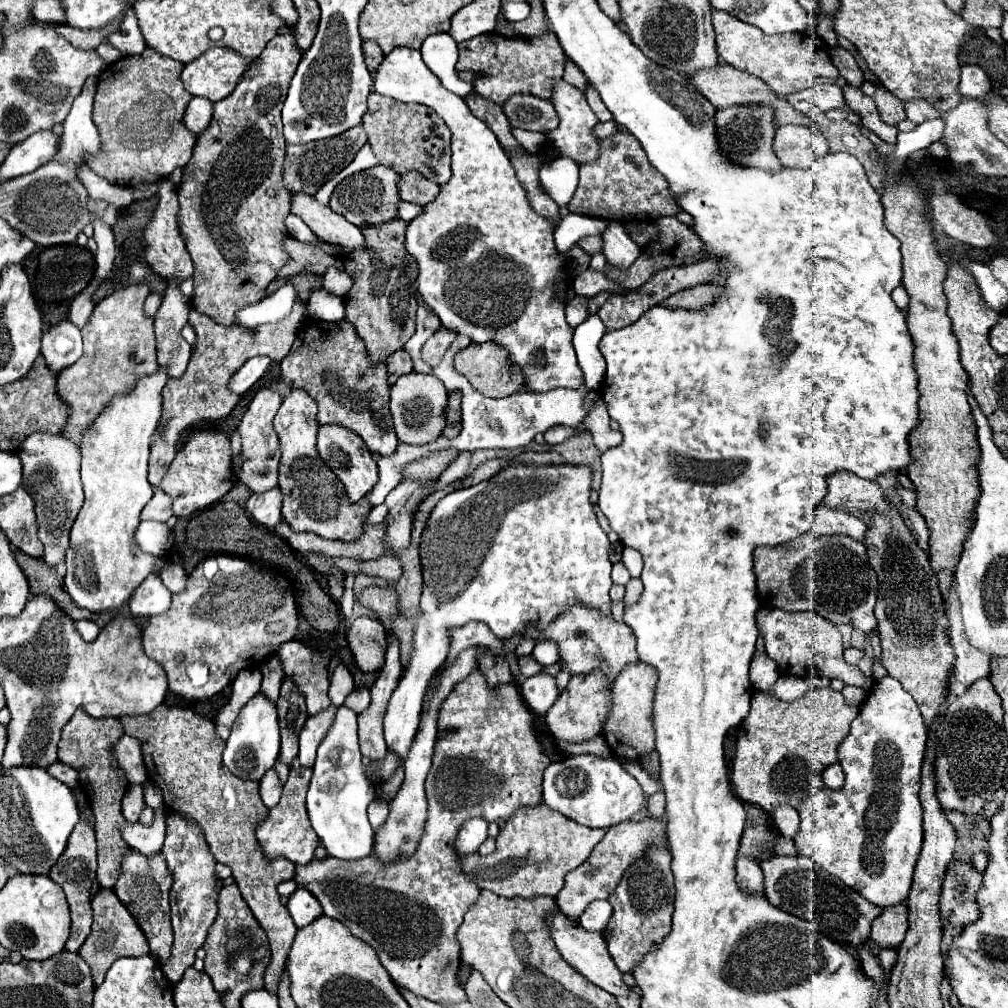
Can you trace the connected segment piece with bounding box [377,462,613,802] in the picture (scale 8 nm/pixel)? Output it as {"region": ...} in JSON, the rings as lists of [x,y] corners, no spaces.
{"region":[[[511,462],[489,480],[483,480],[477,486],[461,488],[461,490],[455,490],[453,494],[447,494],[431,510],[427,526],[425,526],[427,532],[423,532],[421,536],[421,566],[423,566],[423,580],[425,580],[423,594],[421,594],[423,614],[415,626],[413,654],[411,654],[409,668],[403,674],[395,692],[391,694],[385,720],[383,720],[387,748],[399,756],[401,766],[387,782],[379,786],[377,790],[379,800],[391,802],[395,794],[399,792],[405,780],[403,762],[407,758],[407,752],[411,748],[411,742],[419,726],[421,704],[425,712],[427,704],[431,702],[437,690],[435,688],[437,676],[455,662],[459,652],[463,652],[469,646],[483,644],[497,658],[501,658],[505,656],[503,640],[523,632],[525,626],[543,630],[555,618],[569,612],[575,604],[583,604],[585,608],[599,610],[601,614],[611,614],[611,608],[609,608],[609,588],[613,584],[611,582],[613,564],[609,560],[611,542],[607,534],[603,532],[603,528],[599,526],[595,510],[591,506],[591,500],[589,500],[591,484],[593,484],[593,470],[589,466]]]}

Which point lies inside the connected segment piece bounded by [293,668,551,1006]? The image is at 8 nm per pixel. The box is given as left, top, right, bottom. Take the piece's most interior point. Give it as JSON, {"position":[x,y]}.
{"position":[488,762]}

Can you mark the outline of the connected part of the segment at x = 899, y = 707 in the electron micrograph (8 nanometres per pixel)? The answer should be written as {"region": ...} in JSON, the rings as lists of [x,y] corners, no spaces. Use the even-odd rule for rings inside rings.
{"region":[[[891,676],[877,680],[853,720],[849,736],[837,748],[837,756],[845,772],[843,788],[819,788],[815,794],[807,796],[799,808],[801,828],[795,834],[797,852],[813,858],[825,872],[837,876],[879,908],[899,904],[907,898],[913,868],[921,852],[923,810],[919,802],[919,770],[923,764],[925,742],[927,726],[913,696],[905,692],[903,686]],[[875,836],[881,836],[881,844],[877,848],[881,852],[875,852]]]}

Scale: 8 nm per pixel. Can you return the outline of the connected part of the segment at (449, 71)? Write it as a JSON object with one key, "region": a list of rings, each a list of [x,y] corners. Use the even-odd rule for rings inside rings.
{"region":[[[435,34],[427,36],[423,46],[421,46],[421,56],[427,68],[441,78],[441,84],[455,92],[457,96],[465,98],[467,92],[471,92],[471,84],[459,80],[455,72],[455,62],[457,62],[457,44],[449,34]]]}

